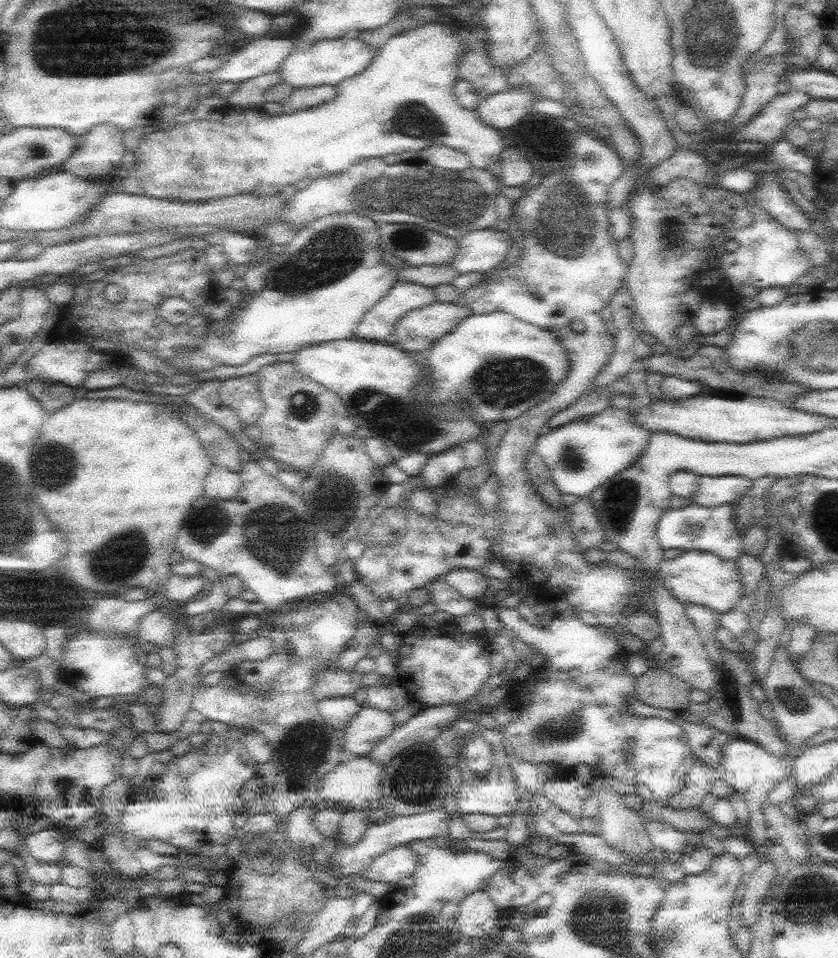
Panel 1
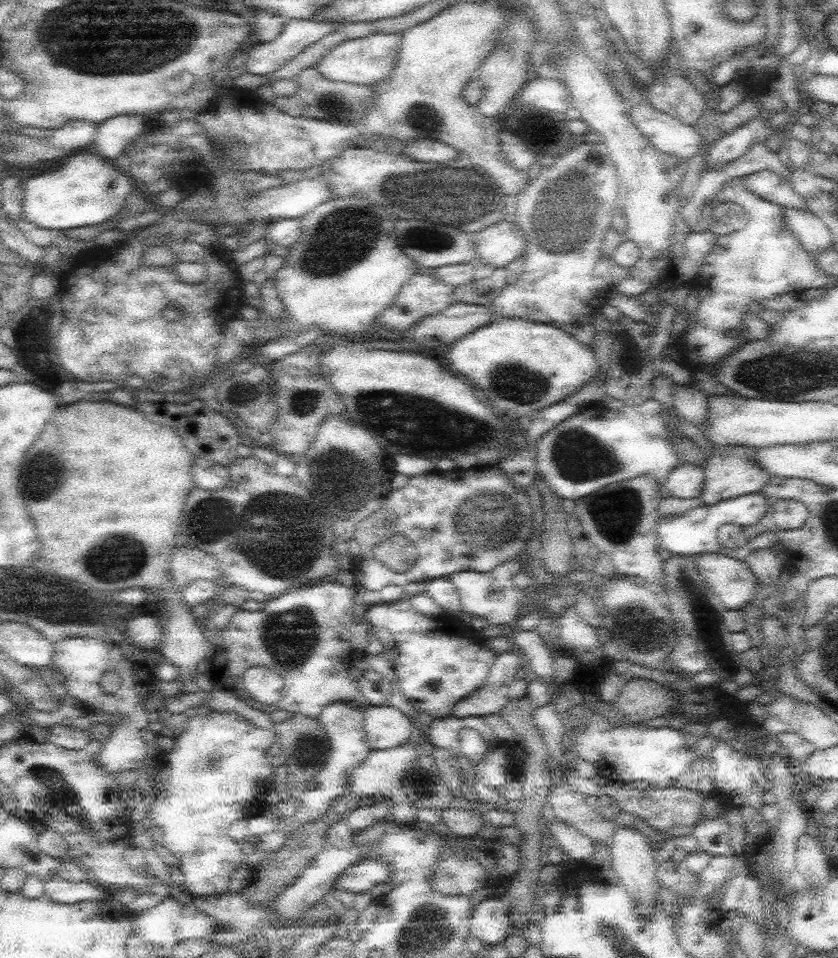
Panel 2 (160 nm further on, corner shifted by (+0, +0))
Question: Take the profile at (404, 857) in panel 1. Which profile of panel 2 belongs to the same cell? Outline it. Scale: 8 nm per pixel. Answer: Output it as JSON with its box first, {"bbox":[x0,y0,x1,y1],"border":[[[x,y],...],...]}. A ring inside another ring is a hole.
{"bbox":[334,858,391,894],"border":[[[364,858],[355,865],[349,866],[334,883],[335,889],[346,890],[358,894],[364,891],[379,892],[388,882],[391,875],[391,866],[383,860]]]}

